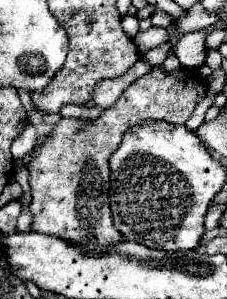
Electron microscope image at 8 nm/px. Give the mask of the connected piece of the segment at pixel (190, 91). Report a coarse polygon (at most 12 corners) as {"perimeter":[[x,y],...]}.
{"perimeter":[[152,67],[96,121],[60,119],[28,163],[32,231],[124,241],[110,155],[146,119],[188,121],[198,69]]}

